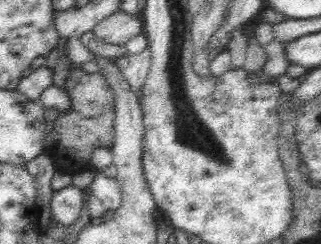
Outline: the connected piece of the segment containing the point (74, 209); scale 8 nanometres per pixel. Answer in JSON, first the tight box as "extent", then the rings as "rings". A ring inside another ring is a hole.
{"extent":[50,185,83,227],"rings":[[[70,185],[55,191],[50,203],[52,218],[63,227],[73,227],[79,221],[83,211],[83,195],[83,190]]]}

